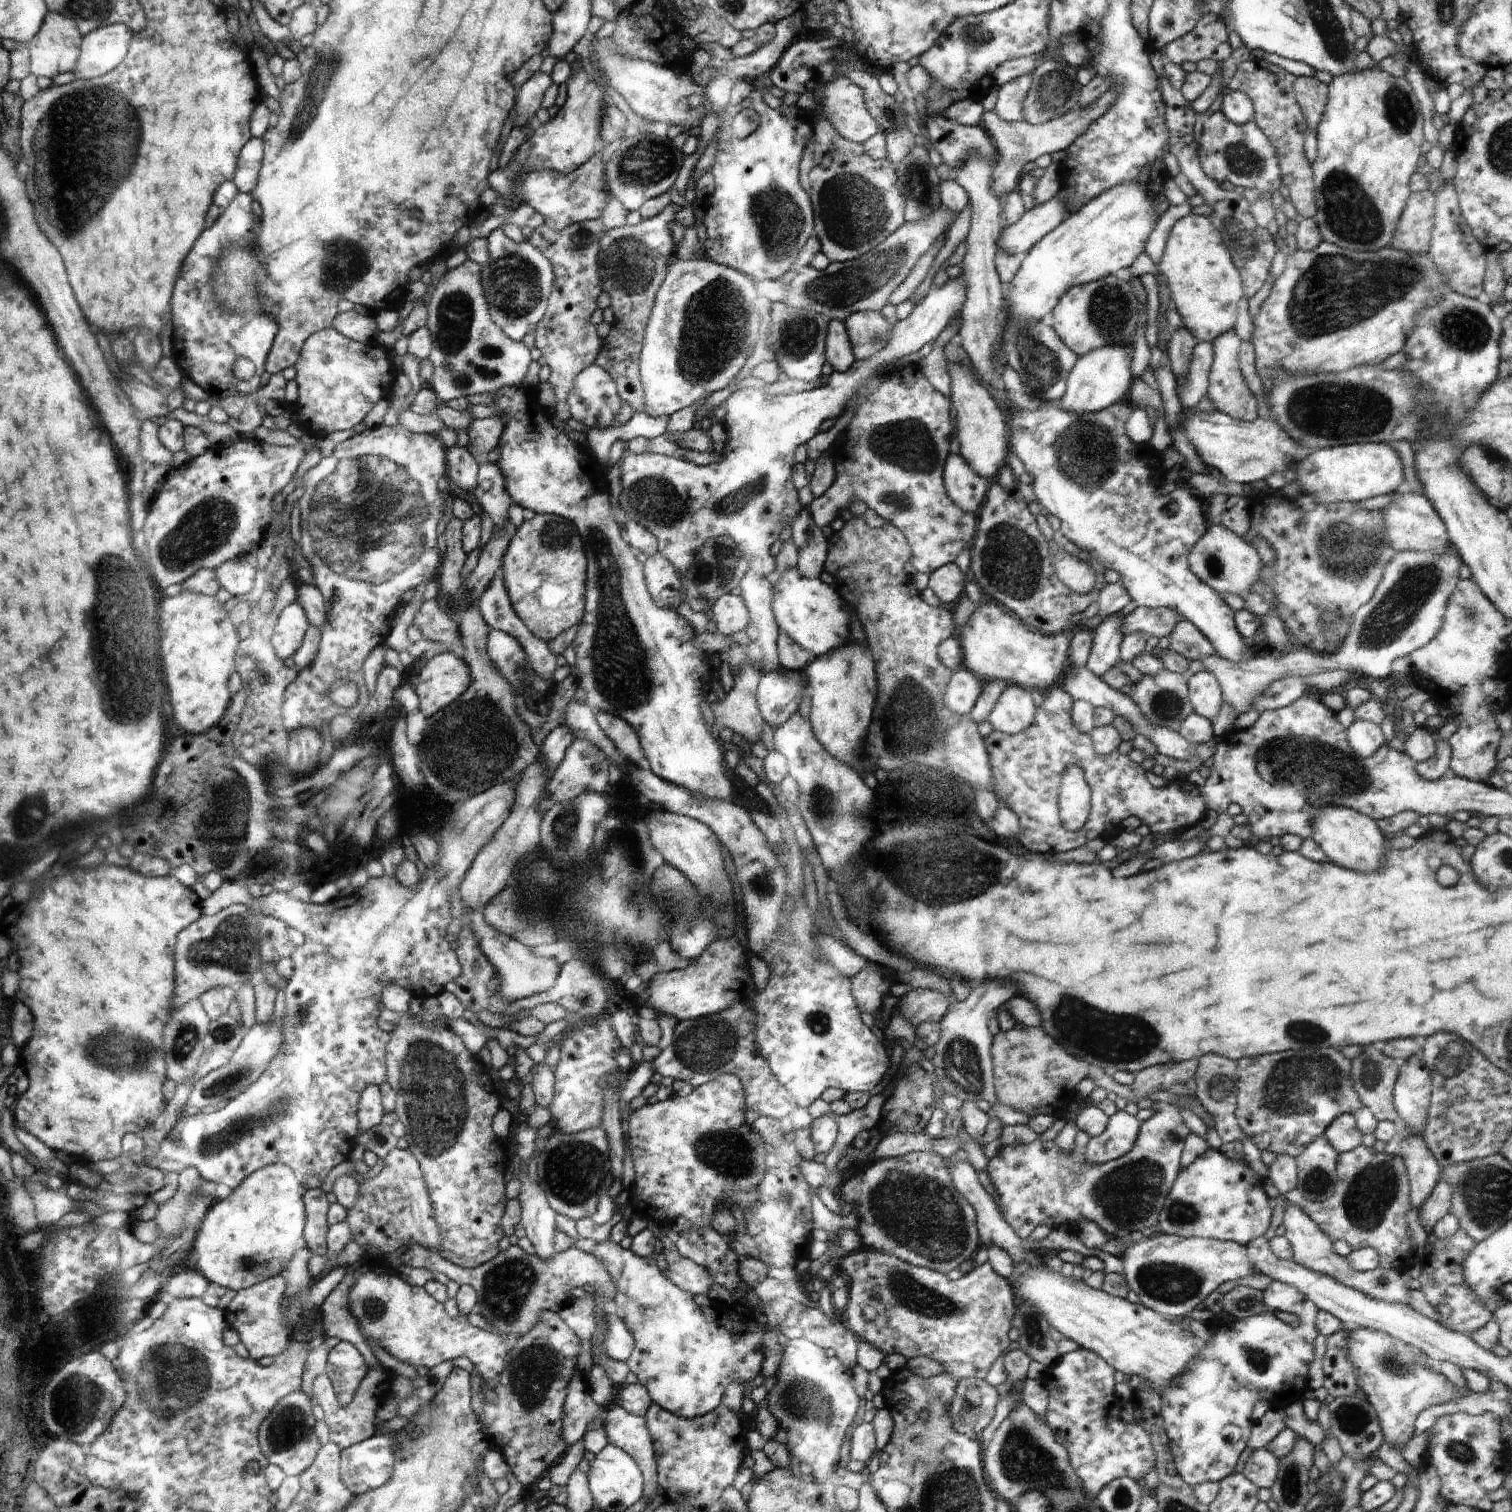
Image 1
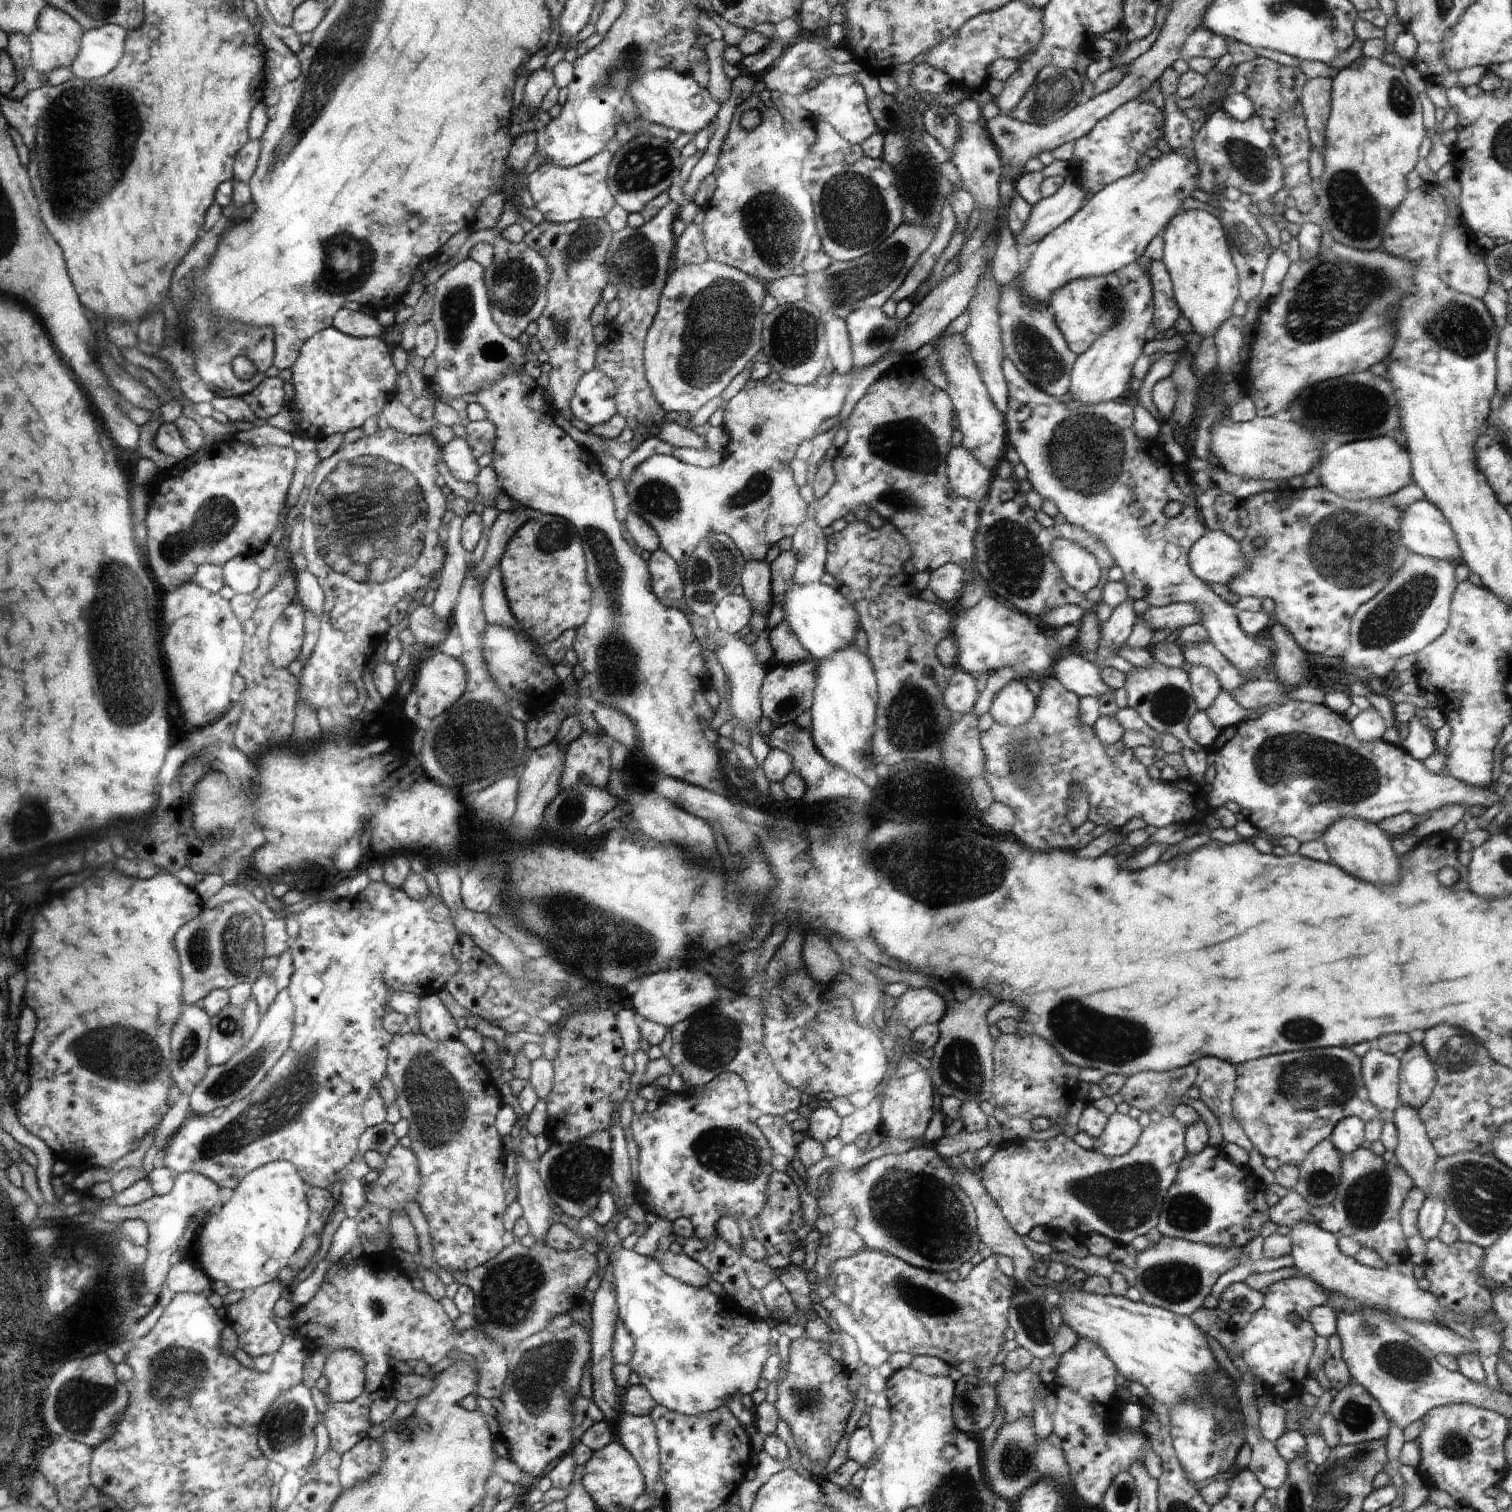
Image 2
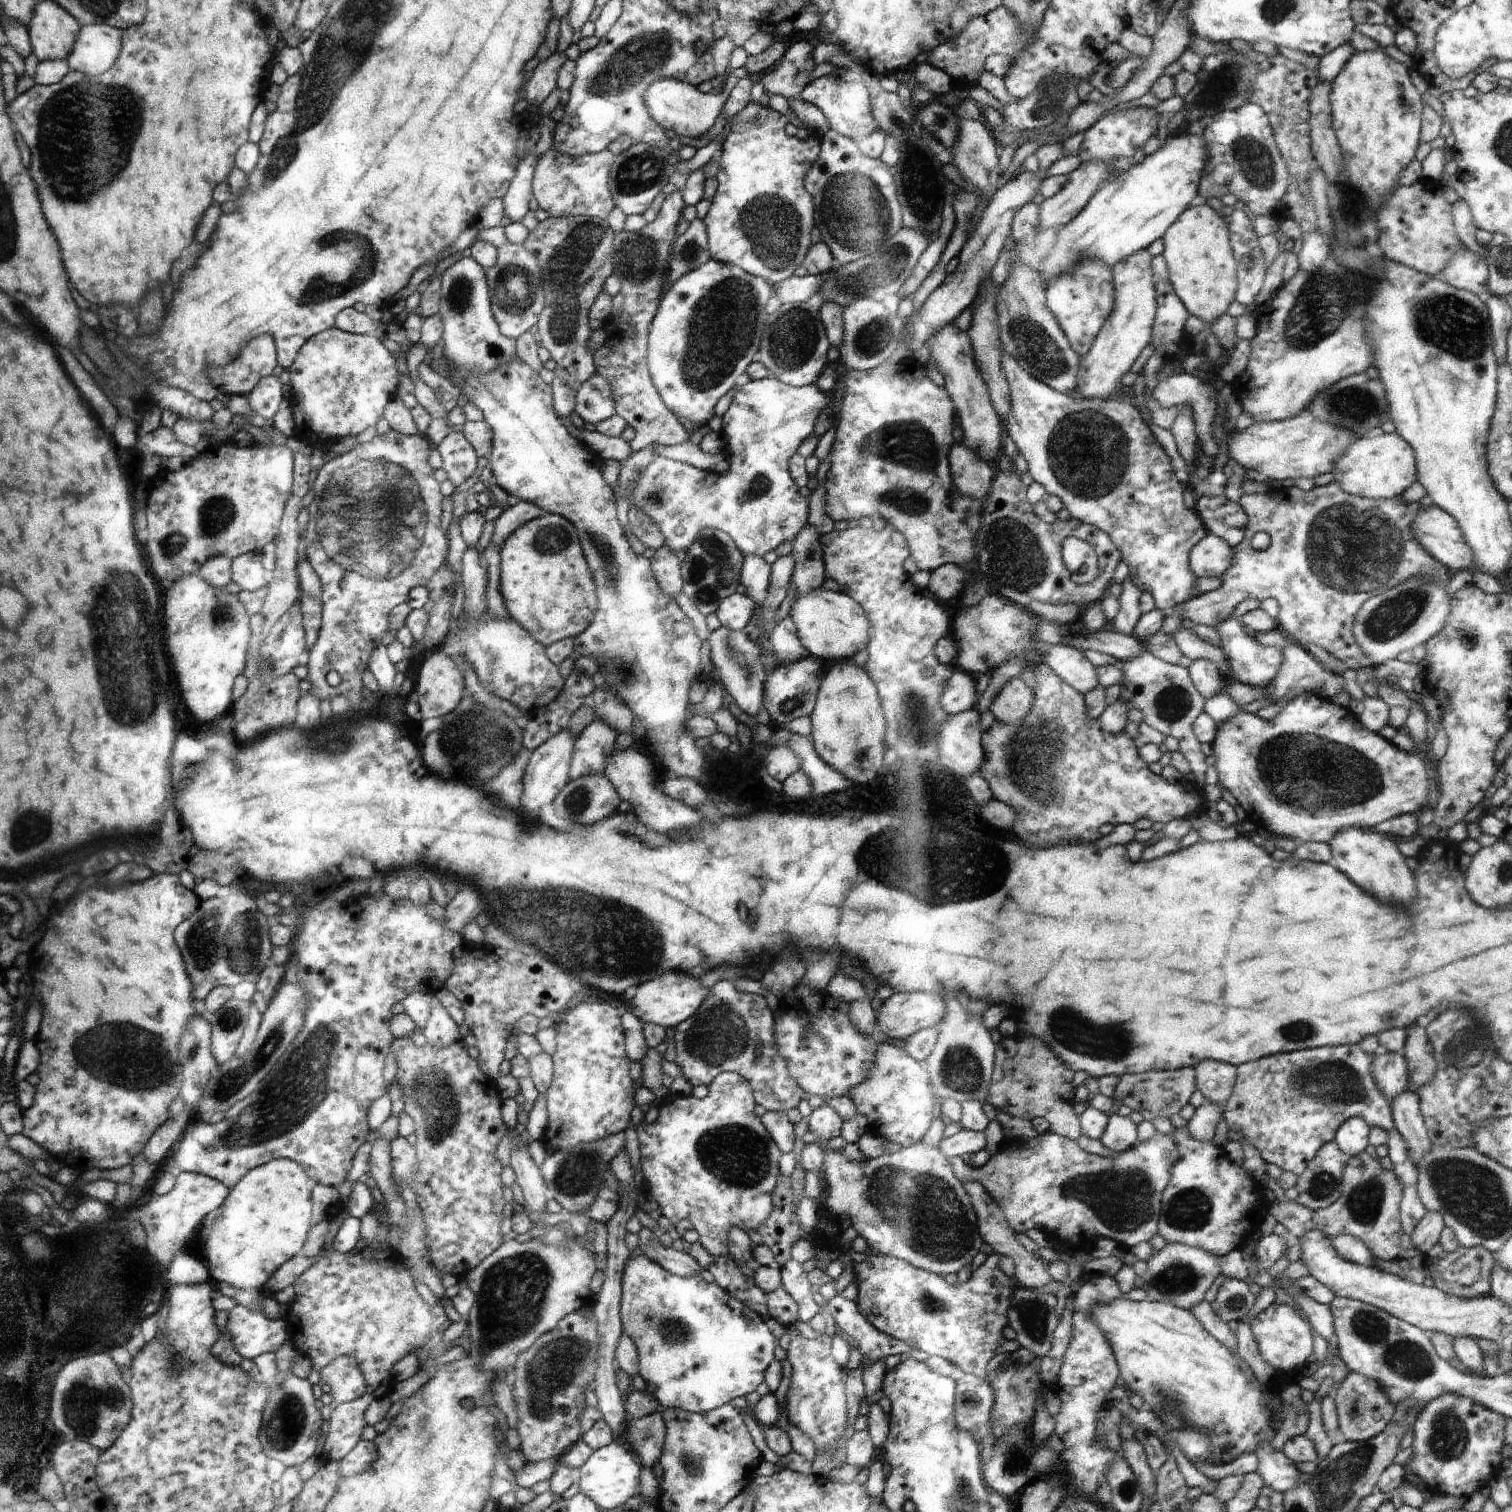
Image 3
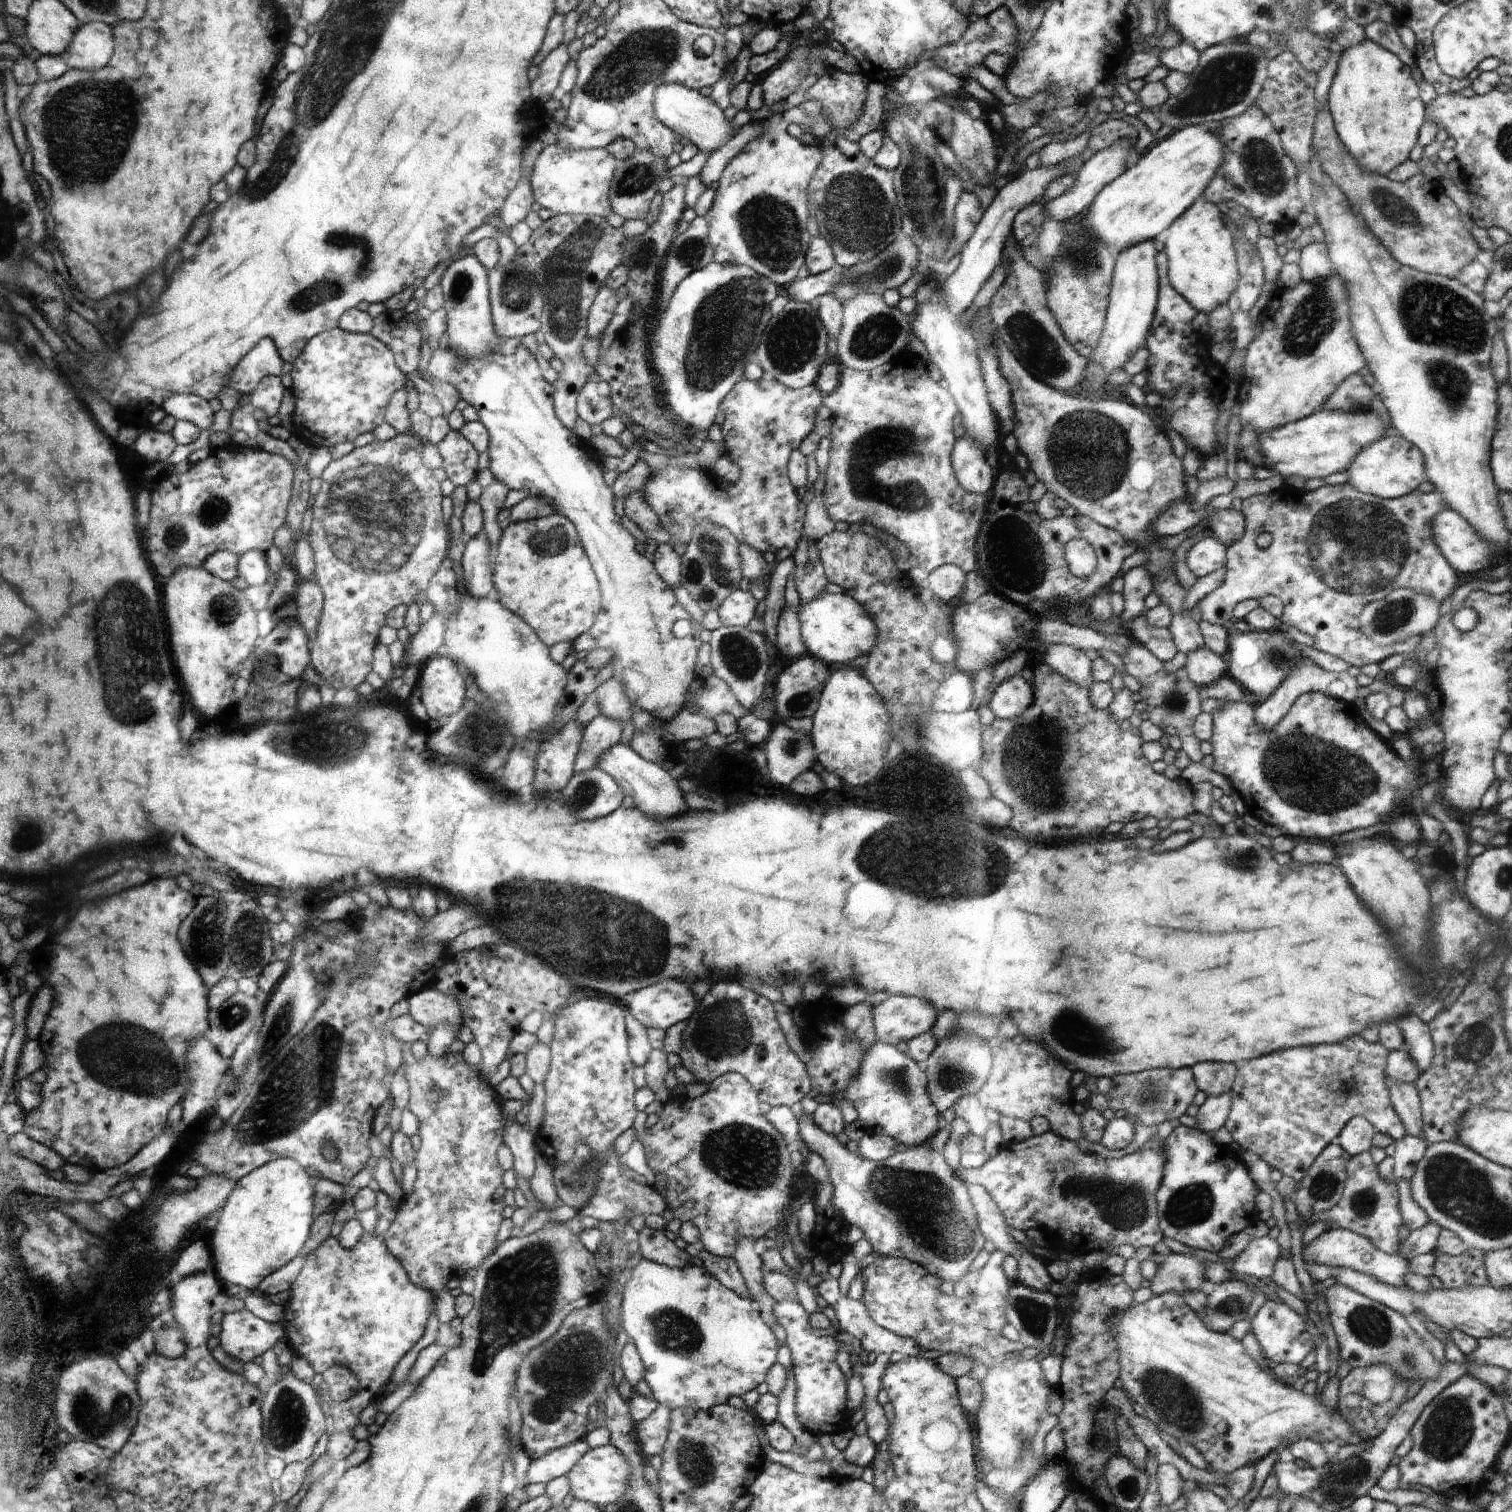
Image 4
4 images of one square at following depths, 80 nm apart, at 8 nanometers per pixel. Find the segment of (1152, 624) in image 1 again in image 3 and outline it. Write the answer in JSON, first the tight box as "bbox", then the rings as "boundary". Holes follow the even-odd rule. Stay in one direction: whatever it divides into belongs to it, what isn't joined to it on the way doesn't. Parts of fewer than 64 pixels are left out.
{"bbox":[1184,481,1439,671],"boundary":[[[1334,481],[1310,491],[1282,487],[1270,488],[1260,494],[1242,494],[1239,503],[1248,517],[1244,540],[1233,548],[1232,564],[1223,572],[1221,586],[1192,598],[1184,606],[1184,619],[1216,629],[1232,616],[1242,600],[1276,598],[1282,610],[1278,627],[1283,628],[1298,645],[1308,650],[1307,644],[1316,644],[1344,662],[1348,669],[1358,671],[1362,667],[1374,666],[1373,660],[1355,641],[1353,620],[1370,597],[1378,596],[1411,577],[1426,577],[1437,572],[1439,562],[1417,541],[1412,530],[1412,523],[1423,506],[1428,506],[1428,500],[1405,501],[1402,495],[1387,499],[1359,497],[1340,488]],[[1256,532],[1270,535],[1267,548],[1252,547],[1250,540]]]}

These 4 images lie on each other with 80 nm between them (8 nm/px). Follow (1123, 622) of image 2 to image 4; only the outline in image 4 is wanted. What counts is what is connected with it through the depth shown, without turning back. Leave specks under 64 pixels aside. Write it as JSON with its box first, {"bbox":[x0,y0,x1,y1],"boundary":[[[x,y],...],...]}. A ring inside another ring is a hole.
{"bbox":[1119,565,1153,624],"boundary":[[[1144,565],[1133,567],[1123,574],[1125,605],[1119,620],[1128,624],[1130,619],[1145,614],[1144,599],[1153,592],[1153,577]]]}

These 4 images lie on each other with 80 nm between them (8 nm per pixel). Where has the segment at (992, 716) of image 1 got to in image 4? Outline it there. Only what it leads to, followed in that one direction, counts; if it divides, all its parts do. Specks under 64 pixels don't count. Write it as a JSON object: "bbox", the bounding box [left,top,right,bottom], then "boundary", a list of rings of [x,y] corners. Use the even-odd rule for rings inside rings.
{"bbox":[987,674,1033,719],"boundary":[[[1020,674],[1007,678],[996,686],[987,703],[995,718],[1011,719],[1024,712],[1032,704],[1033,698],[1031,684]]]}

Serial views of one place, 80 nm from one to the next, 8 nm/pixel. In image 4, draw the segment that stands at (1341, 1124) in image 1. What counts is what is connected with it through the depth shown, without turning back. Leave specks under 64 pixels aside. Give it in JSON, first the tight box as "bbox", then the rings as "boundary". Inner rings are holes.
{"bbox":[1331,1117,1374,1157],"boundary":[[[1354,1117],[1346,1123],[1331,1144],[1341,1146],[1350,1157],[1353,1157],[1373,1146],[1374,1135],[1374,1127],[1366,1118]]]}

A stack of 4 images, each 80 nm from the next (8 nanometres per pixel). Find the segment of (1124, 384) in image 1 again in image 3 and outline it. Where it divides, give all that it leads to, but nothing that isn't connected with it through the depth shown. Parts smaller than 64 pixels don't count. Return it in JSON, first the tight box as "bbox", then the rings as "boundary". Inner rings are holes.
{"bbox":[1076,249,1157,399],"boundary":[[[1148,249],[1137,250],[1113,267],[1114,304],[1086,356],[1082,357],[1076,389],[1085,398],[1107,399],[1122,388],[1121,378],[1131,370],[1143,348],[1151,344],[1152,325],[1157,313],[1156,289]]]}

